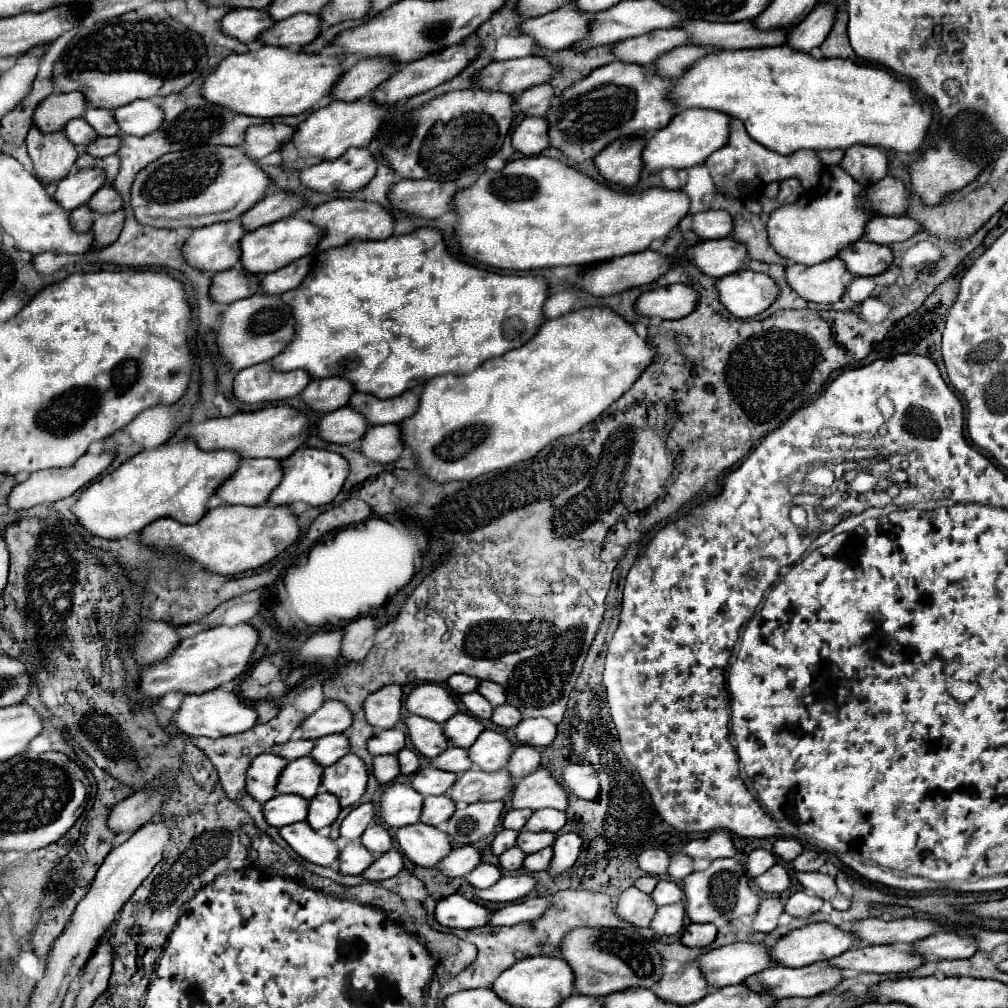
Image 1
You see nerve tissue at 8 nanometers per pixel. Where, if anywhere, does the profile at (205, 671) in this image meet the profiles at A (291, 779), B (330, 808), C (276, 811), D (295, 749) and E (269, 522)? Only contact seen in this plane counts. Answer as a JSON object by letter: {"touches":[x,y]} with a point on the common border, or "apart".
{"A":"apart","B":"apart","C":"apart","D":"apart","E":"apart"}

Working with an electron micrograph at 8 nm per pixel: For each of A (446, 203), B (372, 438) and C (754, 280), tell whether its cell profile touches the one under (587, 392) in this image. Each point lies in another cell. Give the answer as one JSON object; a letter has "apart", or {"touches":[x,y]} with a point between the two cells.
{"A":"apart","B":{"touches":[402,435]},"C":"apart"}

